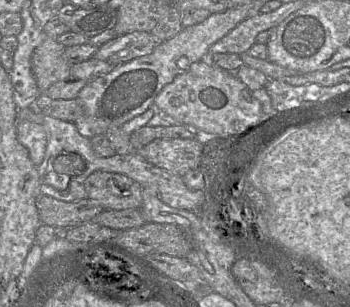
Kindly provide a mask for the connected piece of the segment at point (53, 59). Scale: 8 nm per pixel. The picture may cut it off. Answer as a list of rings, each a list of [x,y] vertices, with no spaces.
[[[46,37],[33,51],[31,70],[41,94],[54,83],[70,79],[72,65],[64,56],[65,49],[56,38]]]

